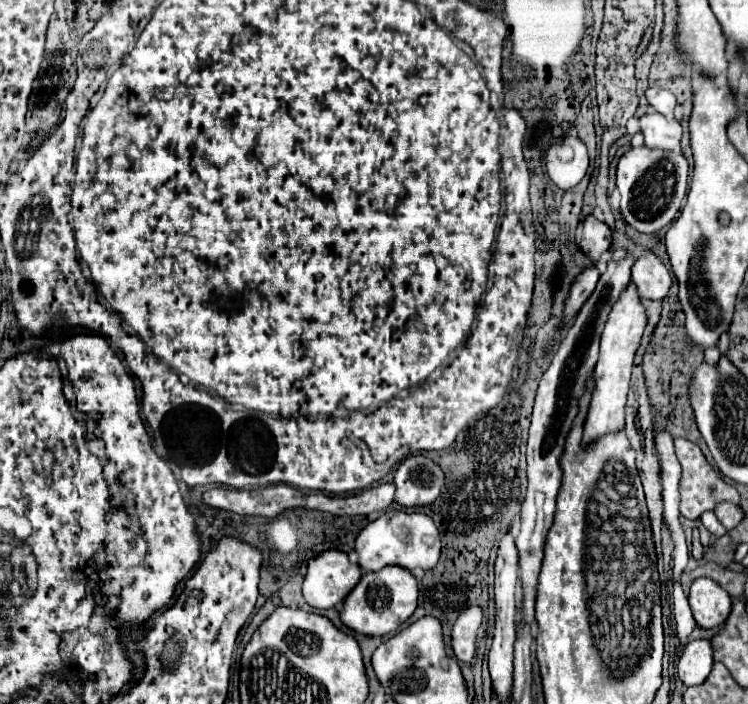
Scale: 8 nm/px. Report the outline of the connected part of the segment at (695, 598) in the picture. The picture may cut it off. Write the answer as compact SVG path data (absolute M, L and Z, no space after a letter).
M698 577L690 587L688 599L696 623L704 629L718 627L732 611L730 595L710 577Z

